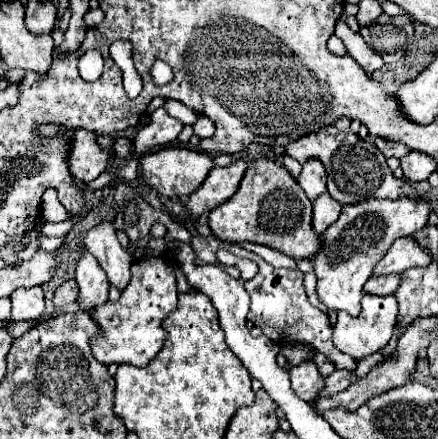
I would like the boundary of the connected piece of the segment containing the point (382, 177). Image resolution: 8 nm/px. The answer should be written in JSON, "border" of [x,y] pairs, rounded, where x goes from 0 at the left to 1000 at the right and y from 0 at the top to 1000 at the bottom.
{"border":[[[753,282],[735,296],[694,305],[653,333],[653,351],[676,360],[680,369],[703,364],[703,355],[721,355],[726,364],[735,364],[749,392],[749,437],[776,465],[813,465],[845,446],[858,446],[858,451],[909,451],[922,442],[954,446],[950,433],[927,410],[900,405],[895,387],[881,374],[877,351],[858,337],[858,328],[845,314],[826,319],[799,292],[772,296],[763,282]]]}

